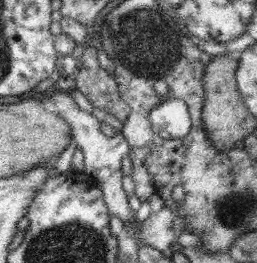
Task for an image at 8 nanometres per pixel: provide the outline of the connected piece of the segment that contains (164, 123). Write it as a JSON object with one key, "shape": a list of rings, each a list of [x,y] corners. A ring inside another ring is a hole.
{"shape":[[[165,98],[151,110],[149,118],[156,135],[164,139],[180,139],[191,128],[187,105],[178,98]]]}

